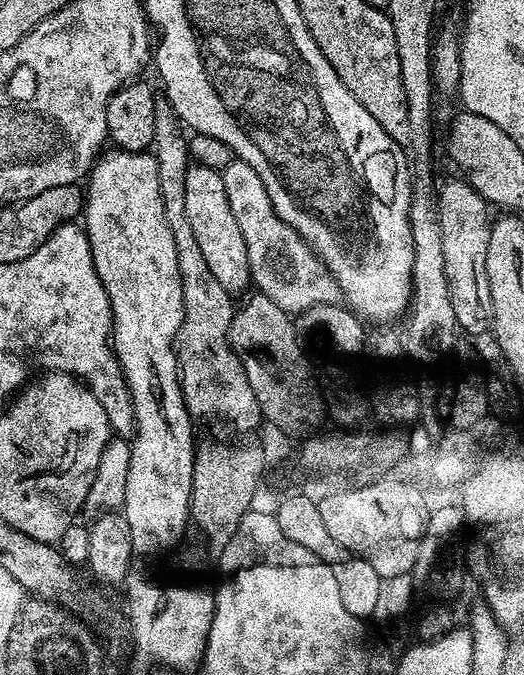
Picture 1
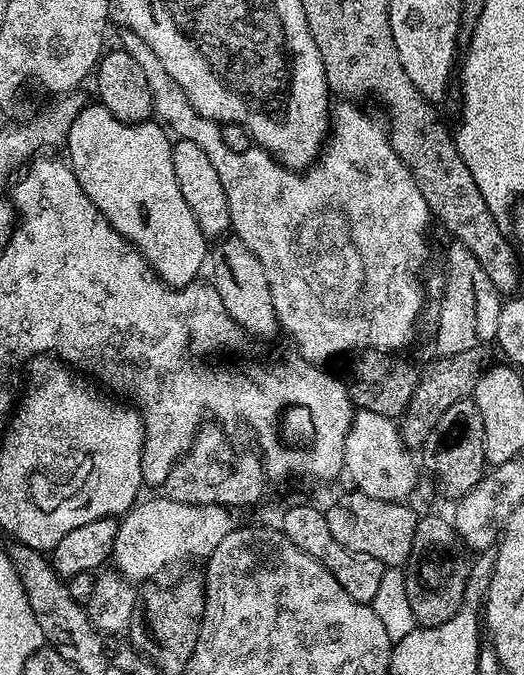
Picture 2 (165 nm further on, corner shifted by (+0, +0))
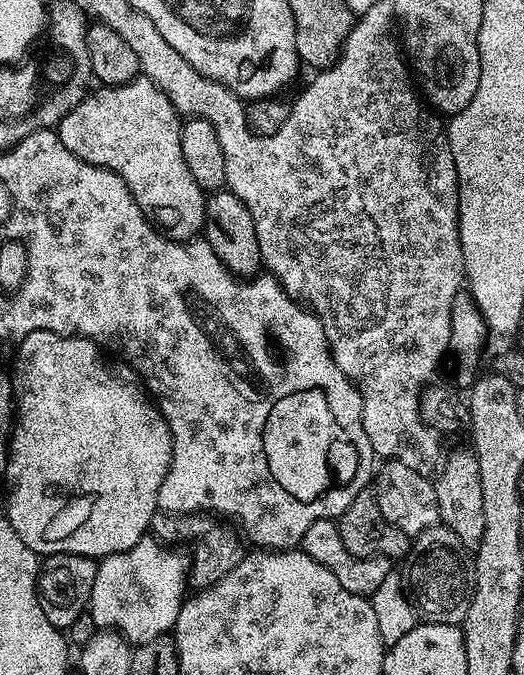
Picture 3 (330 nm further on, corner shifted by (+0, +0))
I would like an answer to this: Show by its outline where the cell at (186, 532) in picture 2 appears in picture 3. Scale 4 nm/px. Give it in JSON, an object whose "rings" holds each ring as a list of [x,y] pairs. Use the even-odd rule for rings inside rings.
{"rings":[[[145,538],[130,546],[130,550],[103,557],[96,565],[94,590],[88,603],[97,629],[115,630],[132,646],[145,644],[154,638],[171,633],[176,627],[180,607],[186,599],[184,587],[187,589],[190,584],[189,557],[179,556],[176,552],[179,551],[161,544],[155,538]]]}

